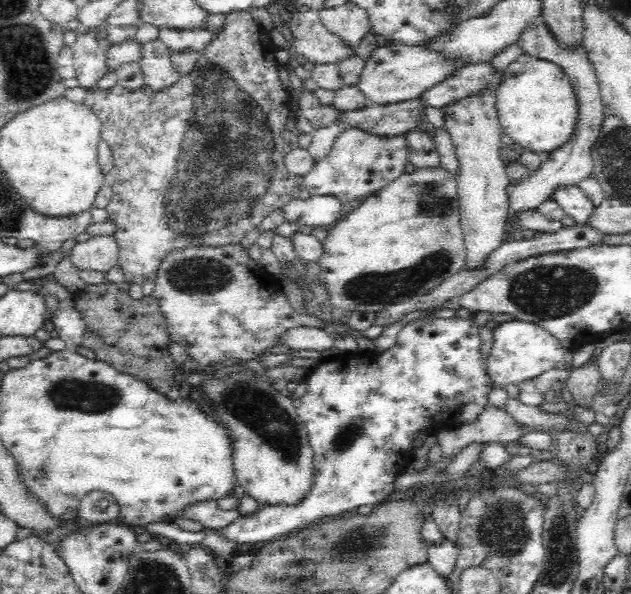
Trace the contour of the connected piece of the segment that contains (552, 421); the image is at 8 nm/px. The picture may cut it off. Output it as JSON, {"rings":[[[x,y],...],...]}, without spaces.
{"rings":[[[515,397],[508,398],[504,410],[521,425],[534,426],[536,430],[539,430],[539,428],[542,428],[542,430],[556,428],[556,430],[562,431],[563,423],[573,420],[573,415],[559,415],[556,411],[527,406]]]}

